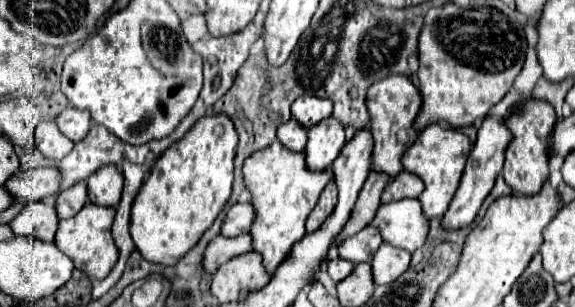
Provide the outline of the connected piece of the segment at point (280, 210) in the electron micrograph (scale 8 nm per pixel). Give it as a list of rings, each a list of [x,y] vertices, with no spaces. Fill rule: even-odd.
[[[280,141],[248,157],[248,161],[244,161],[242,171],[246,185],[252,191],[252,205],[256,209],[256,221],[250,231],[254,239],[254,251],[258,251],[264,257],[264,267],[272,275],[278,269],[278,265],[290,255],[294,243],[306,235],[306,217],[310,215],[320,193],[332,179],[332,173],[310,171],[306,167],[304,153],[294,153],[286,149]]]

